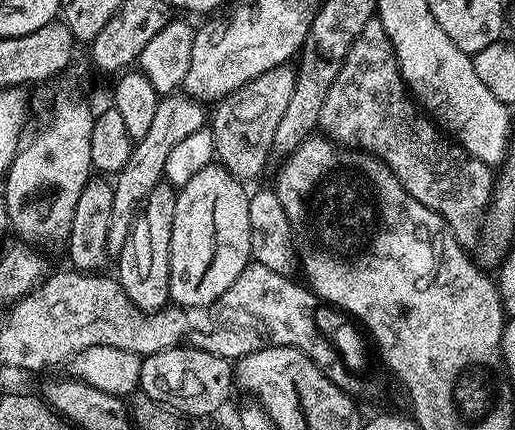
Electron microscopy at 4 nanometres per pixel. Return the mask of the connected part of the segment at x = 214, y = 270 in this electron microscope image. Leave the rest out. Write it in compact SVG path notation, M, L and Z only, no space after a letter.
M220 163L203 168L178 190L171 235L169 296L174 304L210 305L251 263L250 192Z

